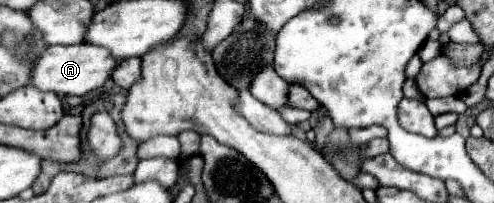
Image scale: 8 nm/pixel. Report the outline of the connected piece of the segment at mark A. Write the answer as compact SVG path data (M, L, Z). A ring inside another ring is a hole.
M52 45L44 51L44 55L36 61L36 67L32 71L30 85L42 89L42 91L54 91L58 95L84 95L88 91L94 91L102 87L112 71L118 67L120 59L112 57L112 53L98 45Z

